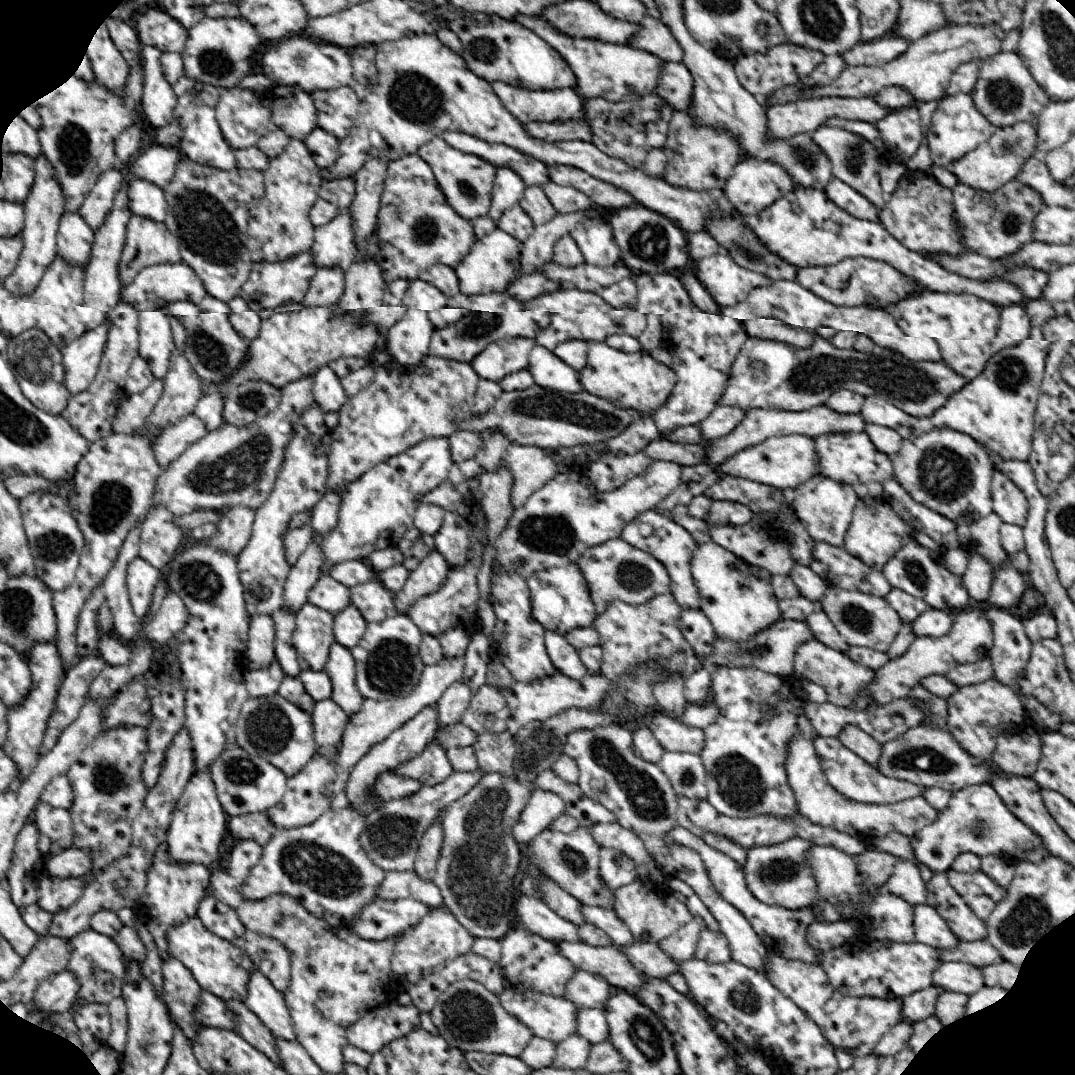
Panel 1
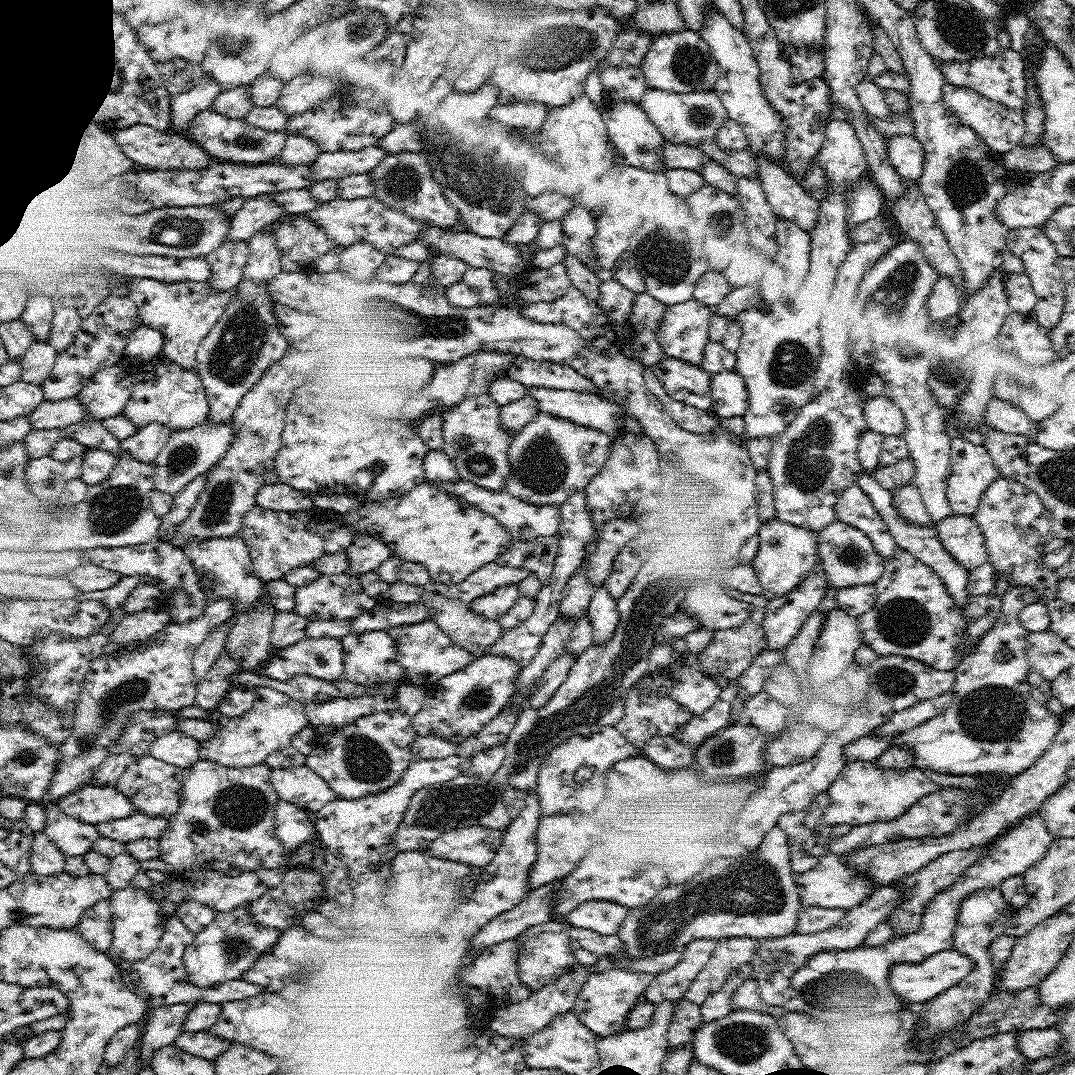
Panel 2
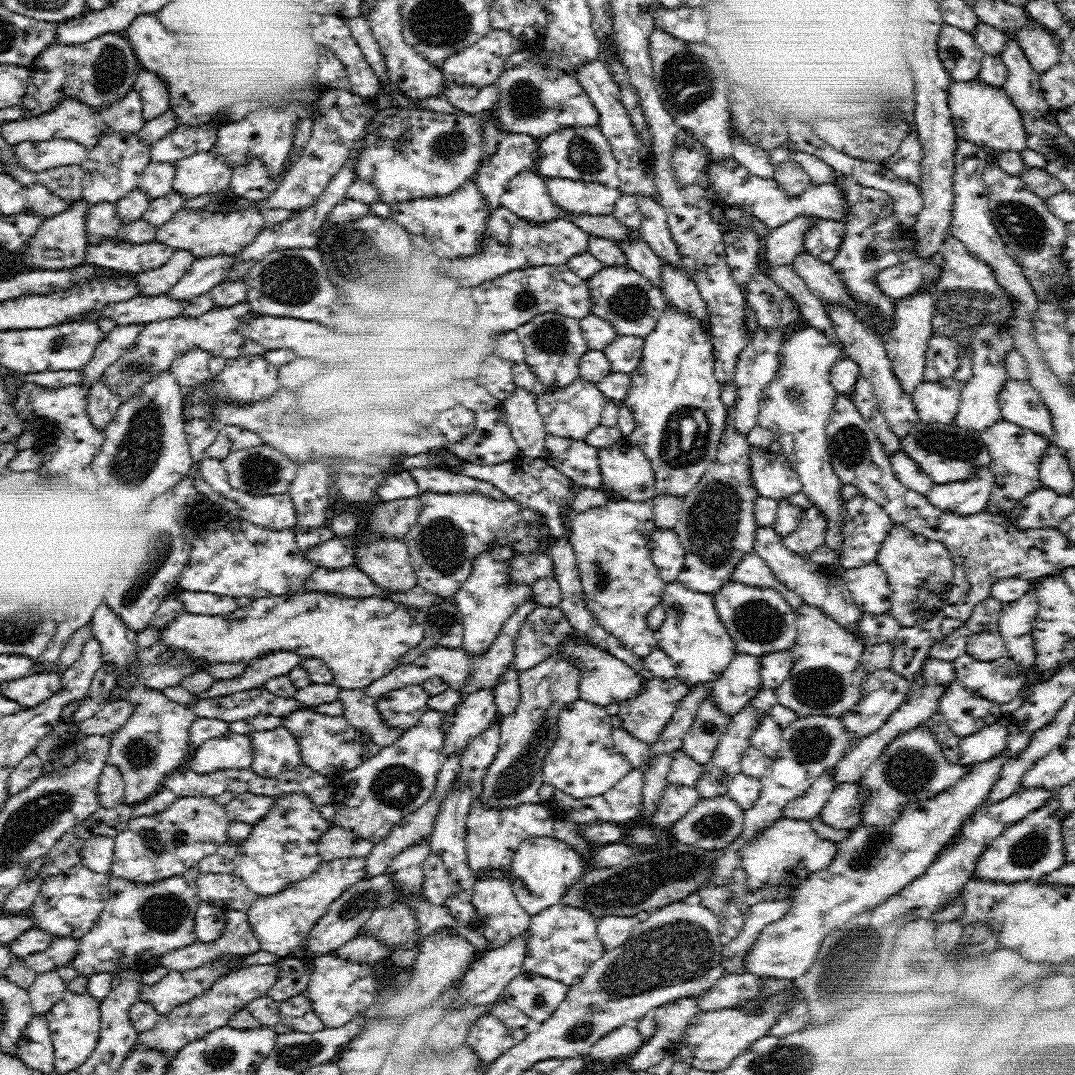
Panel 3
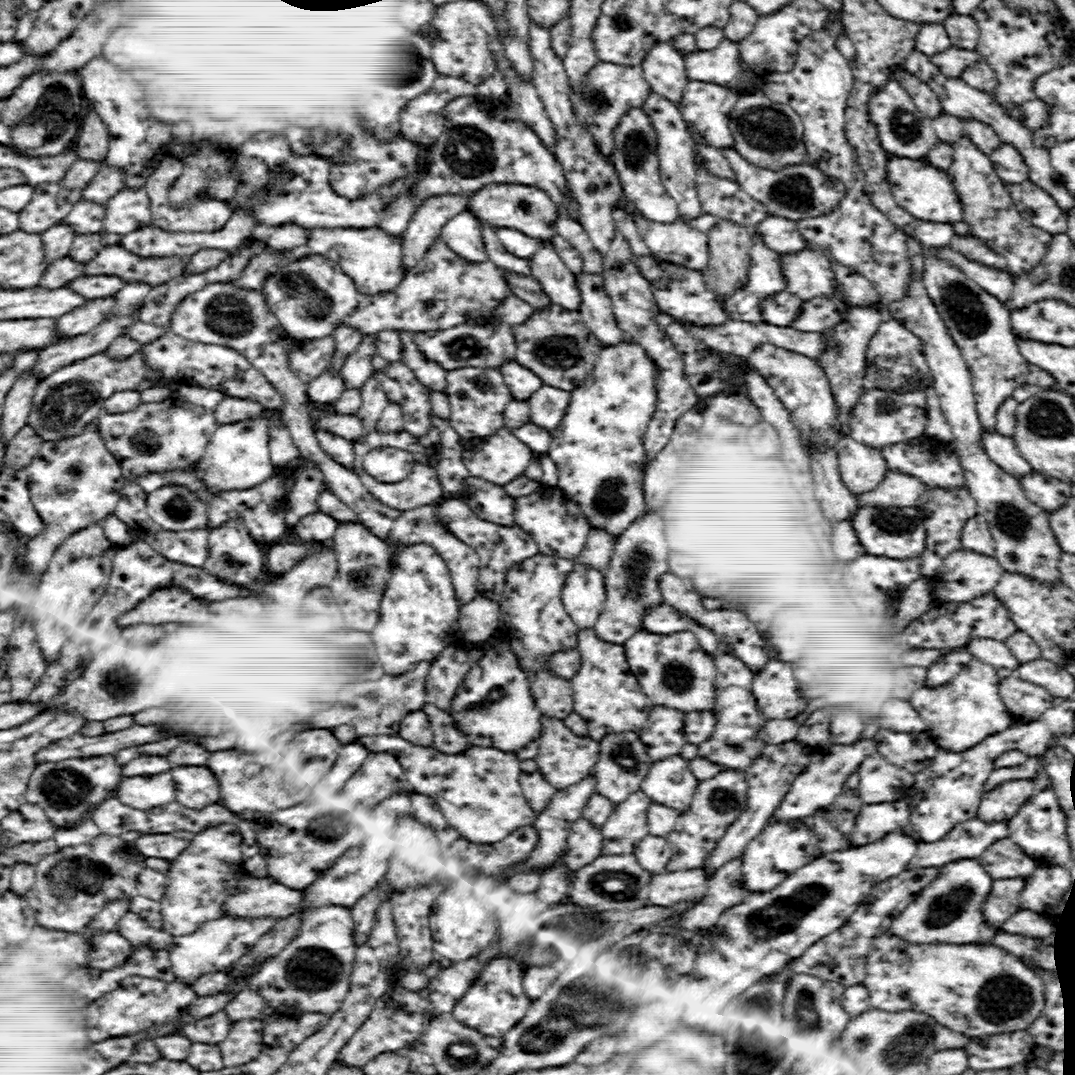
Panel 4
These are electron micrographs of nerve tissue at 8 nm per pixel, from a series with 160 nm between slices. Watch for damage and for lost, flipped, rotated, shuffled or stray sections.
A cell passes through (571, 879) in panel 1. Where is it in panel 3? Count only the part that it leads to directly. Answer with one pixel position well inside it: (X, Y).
(217, 332)

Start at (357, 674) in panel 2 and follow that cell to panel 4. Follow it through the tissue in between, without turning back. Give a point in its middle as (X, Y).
(196, 787)

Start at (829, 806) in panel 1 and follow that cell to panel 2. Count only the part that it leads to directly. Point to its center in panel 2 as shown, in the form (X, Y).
(189, 454)

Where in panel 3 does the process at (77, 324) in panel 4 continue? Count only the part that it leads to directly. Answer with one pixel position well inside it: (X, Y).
(158, 282)

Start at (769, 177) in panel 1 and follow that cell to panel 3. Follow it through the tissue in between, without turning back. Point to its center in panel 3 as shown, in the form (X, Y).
(614, 931)

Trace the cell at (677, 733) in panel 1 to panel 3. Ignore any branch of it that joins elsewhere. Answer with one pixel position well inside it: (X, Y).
(276, 512)

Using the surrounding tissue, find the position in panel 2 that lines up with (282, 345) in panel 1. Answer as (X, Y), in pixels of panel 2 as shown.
(960, 427)

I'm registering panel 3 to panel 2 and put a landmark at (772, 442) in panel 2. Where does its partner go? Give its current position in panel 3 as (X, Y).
(678, 517)

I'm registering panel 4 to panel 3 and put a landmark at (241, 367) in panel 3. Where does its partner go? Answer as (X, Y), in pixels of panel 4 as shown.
(177, 398)

